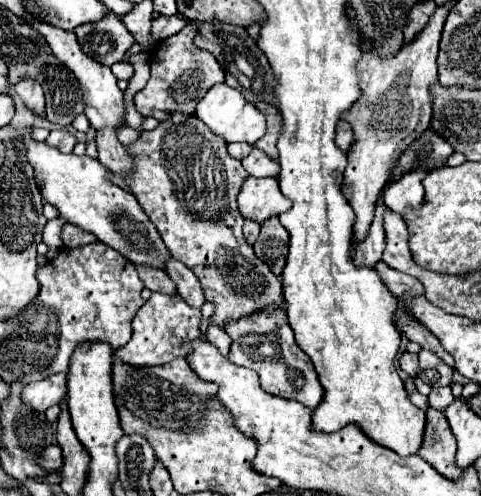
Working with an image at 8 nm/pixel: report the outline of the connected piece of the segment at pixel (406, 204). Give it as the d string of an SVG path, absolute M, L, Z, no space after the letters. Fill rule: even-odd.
M409 172L399 184L389 184L383 190L383 200L385 206L403 216L407 210L417 210L423 206L423 184L421 180L425 178L425 172Z

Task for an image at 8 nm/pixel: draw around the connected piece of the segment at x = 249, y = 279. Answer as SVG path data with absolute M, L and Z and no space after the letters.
M175 112L171 114L169 120L161 122L155 130L141 132L139 140L133 144L133 148L129 148L129 152L139 172L135 172L135 176L131 176L127 184L123 184L119 176L111 176L111 180L119 184L121 188L127 188L127 190L131 188L141 208L145 210L149 220L159 230L167 250L173 256L179 256L179 260L183 260L183 264L187 264L187 268L191 268L193 274L199 278L201 288L205 292L205 300L215 304L215 310L209 322L223 328L225 322L229 320L239 320L243 316L251 316L261 310L281 308L283 306L283 286L281 286L279 276L275 276L271 268L255 256L253 246L247 244L241 232L243 216L239 214L235 200L237 200L243 180L247 178L247 172L239 160L227 154L225 140L215 136L195 114L183 116Z

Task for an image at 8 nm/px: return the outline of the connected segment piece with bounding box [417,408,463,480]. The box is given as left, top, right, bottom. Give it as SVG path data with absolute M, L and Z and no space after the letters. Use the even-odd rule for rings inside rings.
M435 408L427 410L427 428L417 454L447 480L459 480L463 476L463 468L455 464L455 436L445 414Z

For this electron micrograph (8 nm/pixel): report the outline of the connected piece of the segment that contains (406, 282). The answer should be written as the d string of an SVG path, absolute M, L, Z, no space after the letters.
M383 260L379 264L375 264L375 270L383 276L383 282L387 284L387 288L391 288L391 292L395 296L403 296L403 292L419 292L419 294L423 294L423 286L415 278L387 266Z

